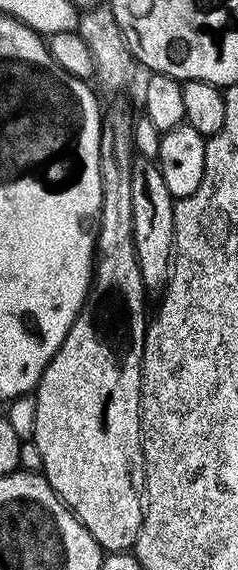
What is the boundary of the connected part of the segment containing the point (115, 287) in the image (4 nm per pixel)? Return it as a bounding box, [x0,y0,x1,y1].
[33,104,149,553]

